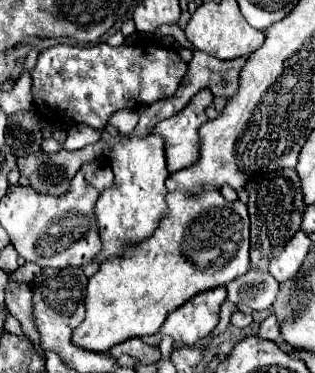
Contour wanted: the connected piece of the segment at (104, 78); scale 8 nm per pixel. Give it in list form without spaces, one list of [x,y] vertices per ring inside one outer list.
[[[154,40],[136,42],[132,46],[122,44],[118,48],[114,48],[106,42],[94,44],[94,46],[58,44],[58,46],[44,50],[38,56],[38,62],[30,74],[32,74],[32,98],[34,98],[34,106],[40,116],[50,120],[54,114],[58,114],[58,119],[66,117],[66,120],[71,122],[88,124],[88,126],[100,130],[108,124],[108,118],[118,110],[140,108],[140,106],[148,106],[148,104],[156,102],[156,100],[170,98],[176,92],[182,76],[186,74],[186,62],[180,58],[180,54],[176,50],[164,48]]]

